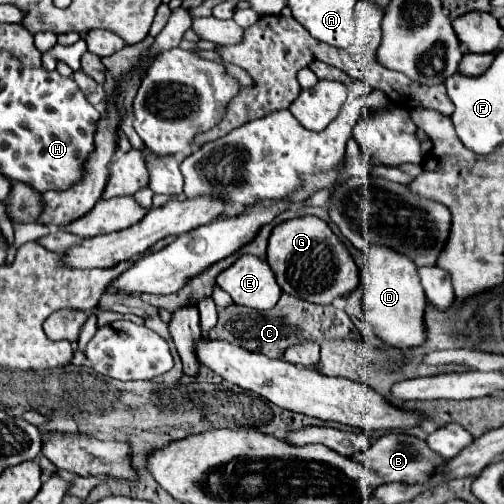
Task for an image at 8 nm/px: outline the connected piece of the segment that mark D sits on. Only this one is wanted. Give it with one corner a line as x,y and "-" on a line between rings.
372,246
368,254
368,272
370,282
364,294
364,316
370,322
374,334
388,346
408,350
426,342
426,324
424,324
424,308
426,296
418,278
418,268
408,260
408,256
400,256
398,252

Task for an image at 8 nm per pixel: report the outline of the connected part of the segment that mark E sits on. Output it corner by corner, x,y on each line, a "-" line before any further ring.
242,256
234,266
218,276
218,286
228,292
234,304
254,310
270,310
276,306
282,288
266,260
256,256

